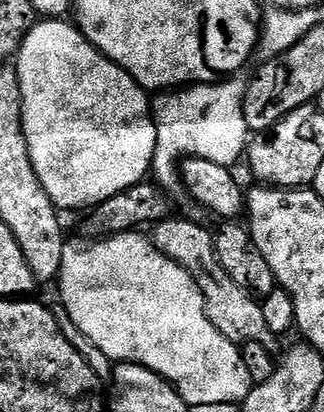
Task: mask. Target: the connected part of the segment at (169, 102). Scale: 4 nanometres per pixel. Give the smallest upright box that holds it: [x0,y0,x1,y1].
[151,78,251,190]

